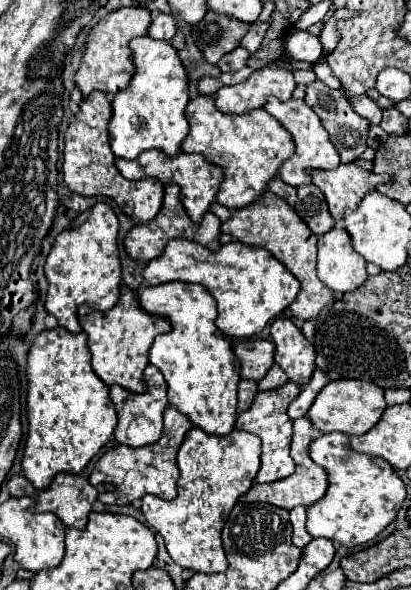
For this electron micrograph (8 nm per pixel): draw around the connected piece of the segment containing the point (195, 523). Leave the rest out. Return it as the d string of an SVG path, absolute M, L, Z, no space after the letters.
M190 428L180 450L178 450L178 468L180 468L180 480L178 480L178 496L174 500L162 500L158 496L144 496L142 498L142 514L146 522L164 538L166 550L170 558L180 564L182 568L190 568L194 572L214 574L224 572L228 568L226 554L222 548L222 526L236 504L236 500L246 494L260 470L260 438L250 432L232 430L226 436L214 436L206 434L202 428Z

